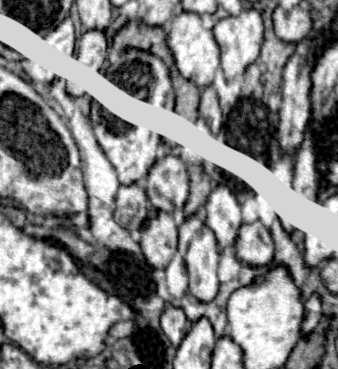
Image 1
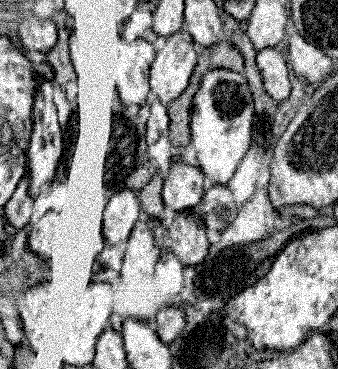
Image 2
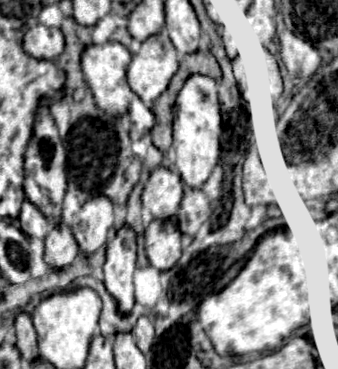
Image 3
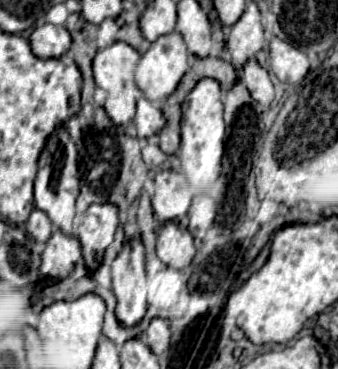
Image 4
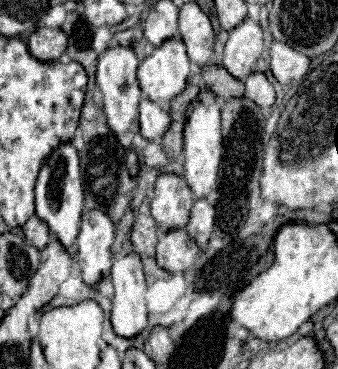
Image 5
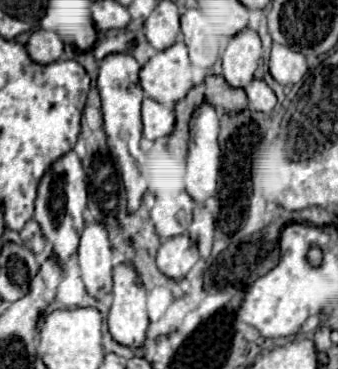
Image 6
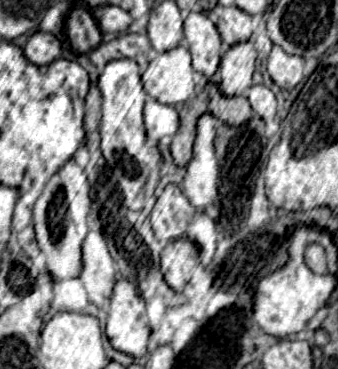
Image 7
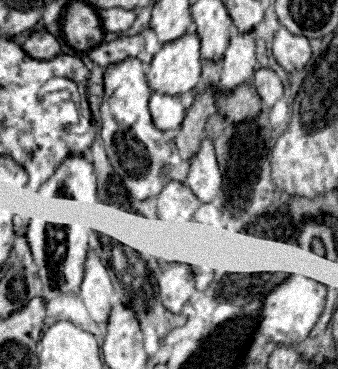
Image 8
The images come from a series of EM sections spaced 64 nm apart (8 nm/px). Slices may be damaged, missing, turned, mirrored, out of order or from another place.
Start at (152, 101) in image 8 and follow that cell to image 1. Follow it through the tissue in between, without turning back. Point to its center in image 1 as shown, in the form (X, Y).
(209, 109)

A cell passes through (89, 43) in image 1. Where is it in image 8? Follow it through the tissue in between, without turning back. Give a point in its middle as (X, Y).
(271, 89)

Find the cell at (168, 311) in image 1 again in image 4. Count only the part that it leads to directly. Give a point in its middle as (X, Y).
(158, 335)

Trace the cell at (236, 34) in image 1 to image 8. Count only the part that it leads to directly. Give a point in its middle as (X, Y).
(137, 149)

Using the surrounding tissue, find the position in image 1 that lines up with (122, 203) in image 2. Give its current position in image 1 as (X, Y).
(224, 210)

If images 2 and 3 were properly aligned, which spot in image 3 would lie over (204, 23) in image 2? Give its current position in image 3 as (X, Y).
(183, 24)

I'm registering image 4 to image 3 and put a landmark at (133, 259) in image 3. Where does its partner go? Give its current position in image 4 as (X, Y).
(143, 255)

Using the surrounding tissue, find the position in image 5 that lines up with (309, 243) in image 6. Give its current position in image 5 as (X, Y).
(309, 243)

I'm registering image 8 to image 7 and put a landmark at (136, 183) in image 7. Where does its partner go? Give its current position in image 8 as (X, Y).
(140, 171)

